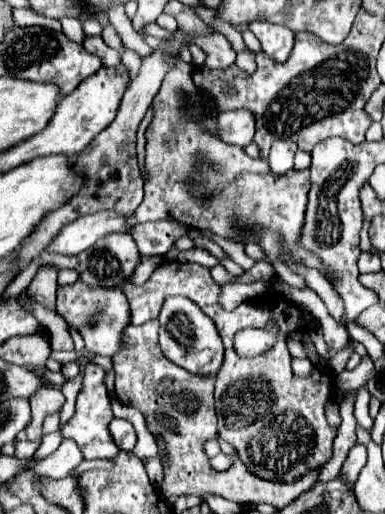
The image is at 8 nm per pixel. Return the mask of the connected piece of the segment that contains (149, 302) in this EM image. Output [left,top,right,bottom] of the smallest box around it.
[123,259,195,325]

